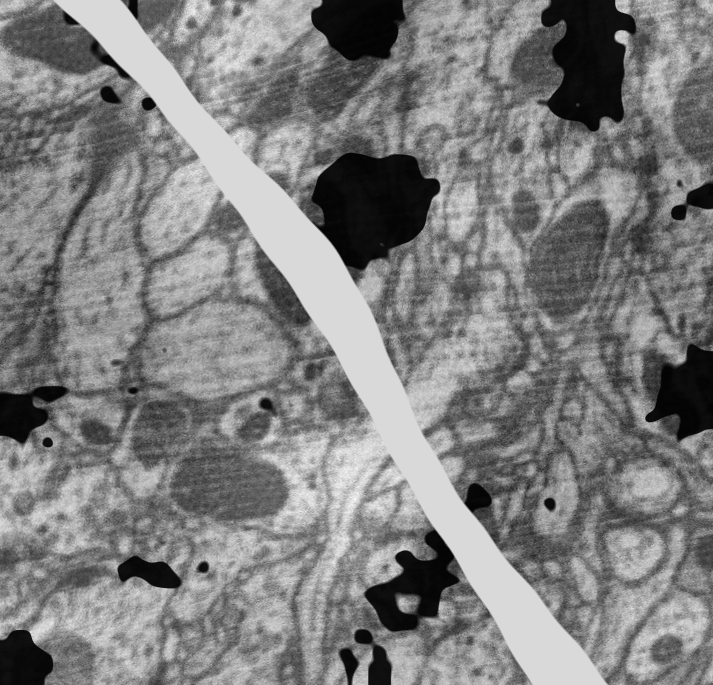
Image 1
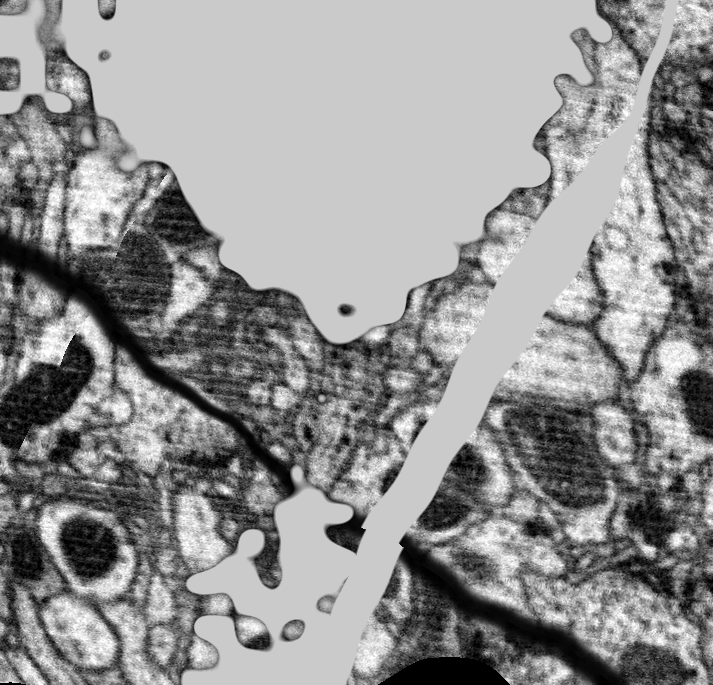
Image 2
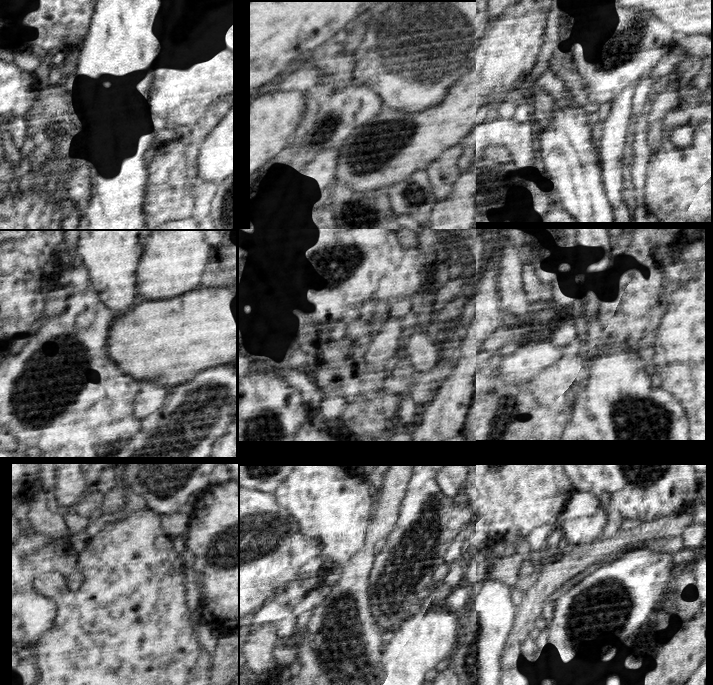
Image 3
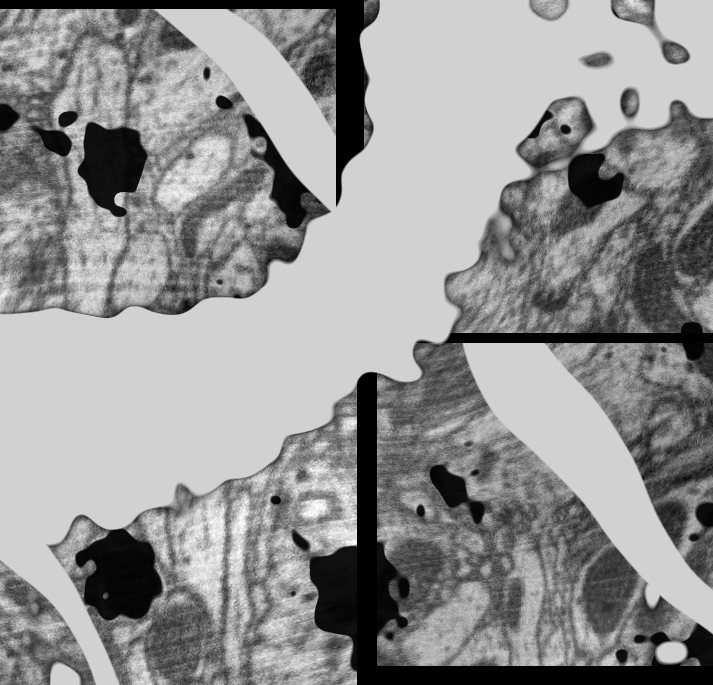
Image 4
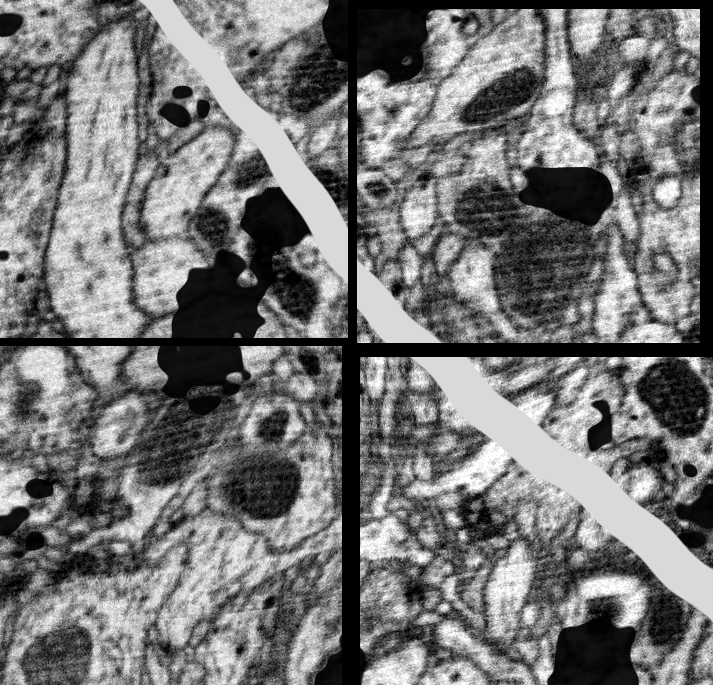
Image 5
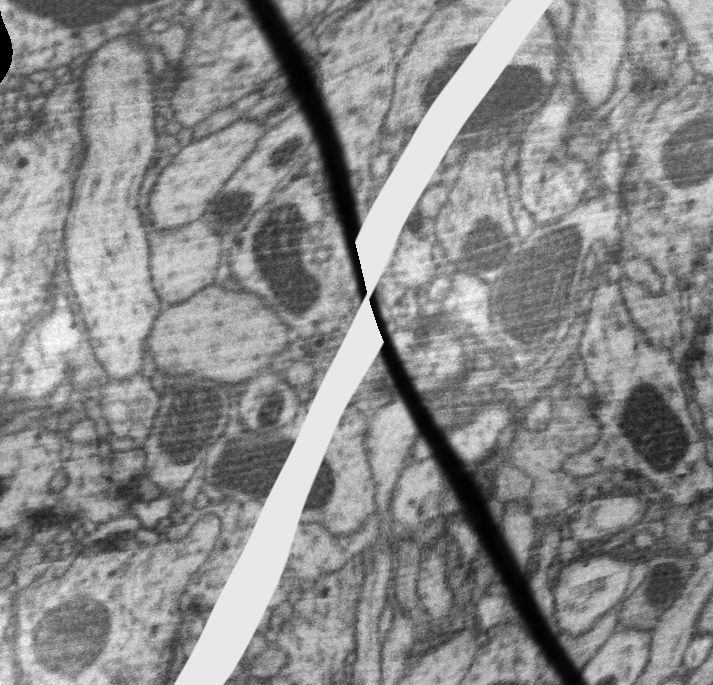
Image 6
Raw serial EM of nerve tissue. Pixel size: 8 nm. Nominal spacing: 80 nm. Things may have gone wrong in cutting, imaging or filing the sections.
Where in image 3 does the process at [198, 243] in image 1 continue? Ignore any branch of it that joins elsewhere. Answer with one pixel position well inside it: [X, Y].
[174, 257]

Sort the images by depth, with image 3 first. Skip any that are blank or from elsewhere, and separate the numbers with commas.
3, 4, 2, 5, 6, 1

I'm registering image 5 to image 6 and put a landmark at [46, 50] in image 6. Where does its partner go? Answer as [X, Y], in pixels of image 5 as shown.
[46, 49]

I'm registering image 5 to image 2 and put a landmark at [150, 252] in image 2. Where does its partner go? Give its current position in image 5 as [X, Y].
[520, 241]

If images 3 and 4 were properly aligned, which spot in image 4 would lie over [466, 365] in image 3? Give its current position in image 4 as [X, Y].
[423, 428]

